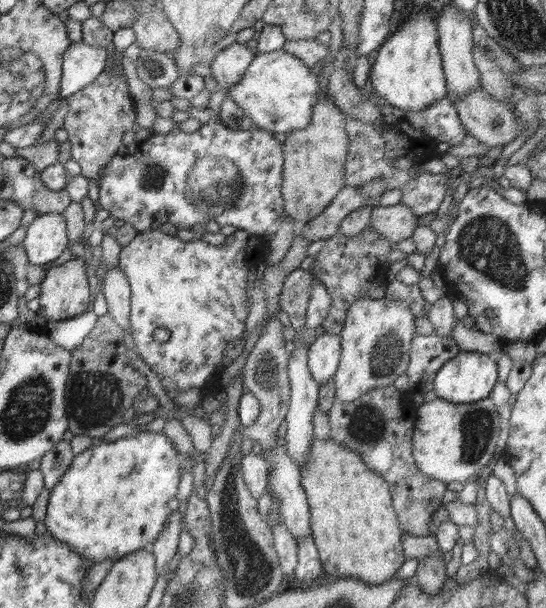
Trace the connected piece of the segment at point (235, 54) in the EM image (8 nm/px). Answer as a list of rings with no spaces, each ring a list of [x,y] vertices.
[[[236,42],[217,53],[210,68],[213,78],[221,87],[222,92],[227,93],[229,88],[233,88],[243,78],[254,55],[253,51],[247,49],[245,44]]]

